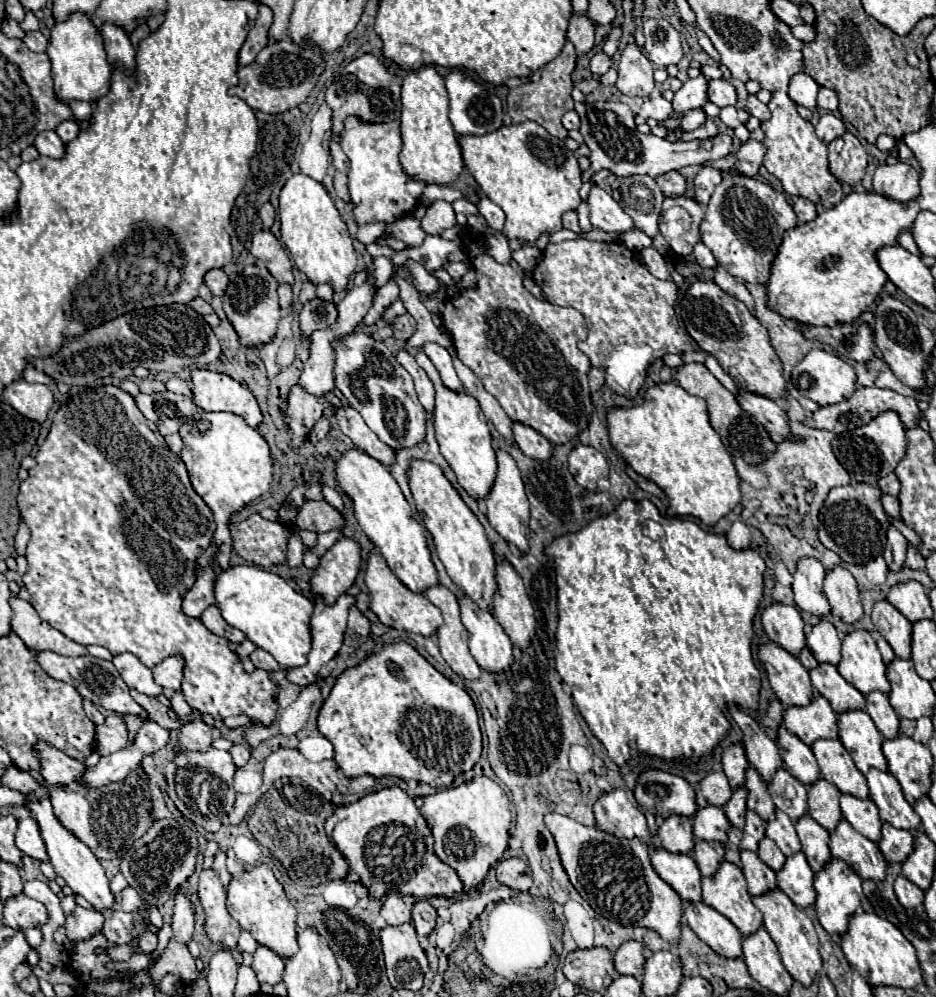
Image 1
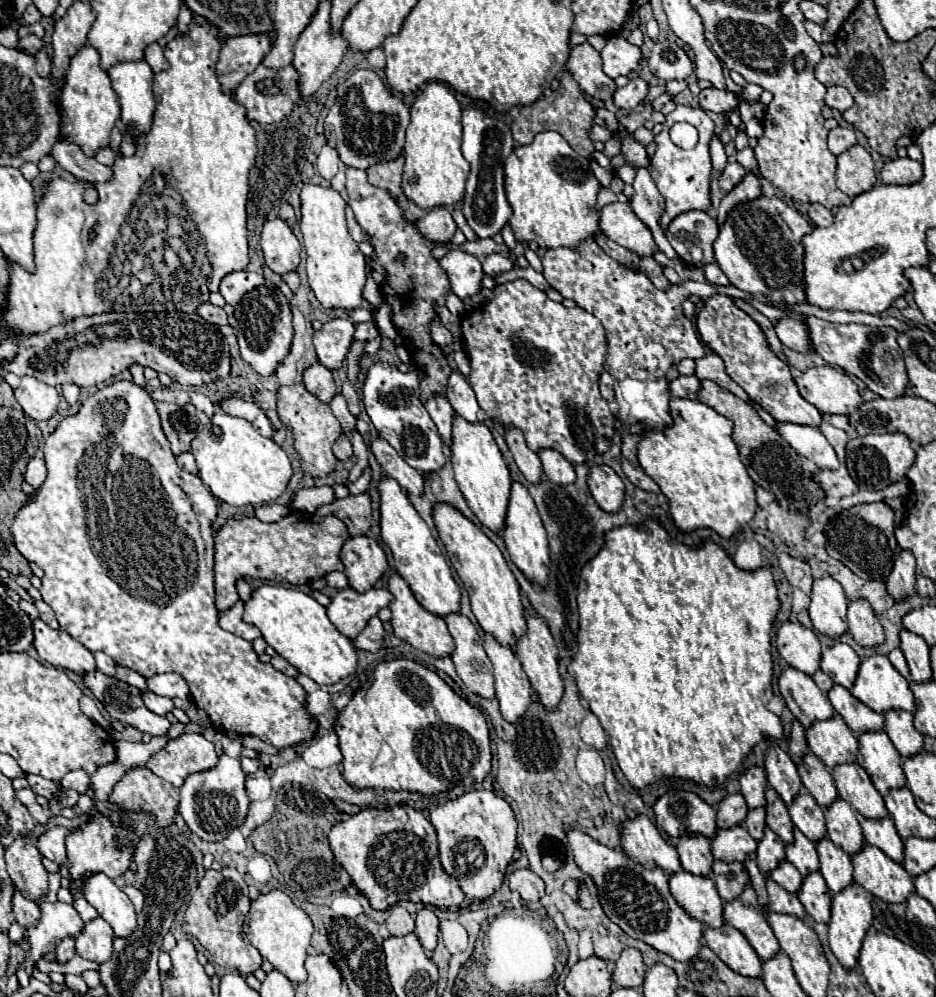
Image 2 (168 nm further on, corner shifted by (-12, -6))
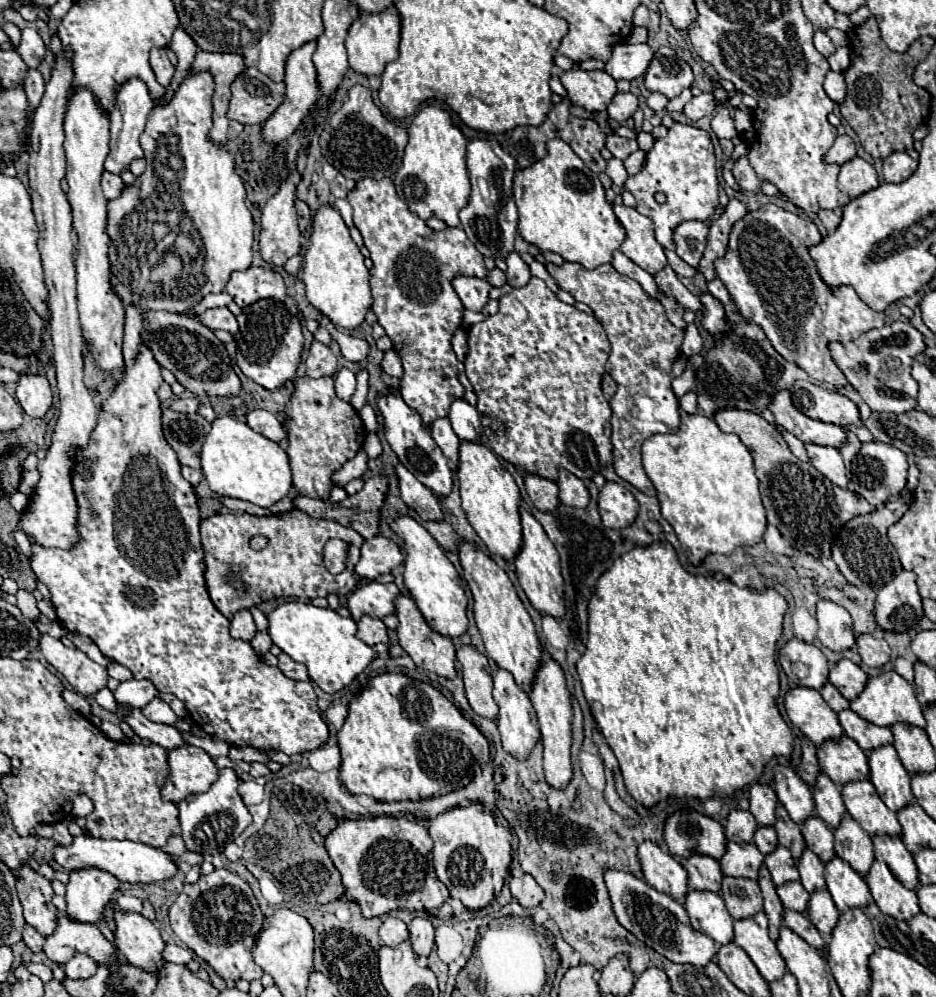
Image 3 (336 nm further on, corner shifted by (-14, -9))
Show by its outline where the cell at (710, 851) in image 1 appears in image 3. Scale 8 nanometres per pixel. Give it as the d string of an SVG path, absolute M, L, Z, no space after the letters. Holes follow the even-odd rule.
M724 877L722 879L722 897L734 919L752 917L762 909L762 895L758 881L744 877Z

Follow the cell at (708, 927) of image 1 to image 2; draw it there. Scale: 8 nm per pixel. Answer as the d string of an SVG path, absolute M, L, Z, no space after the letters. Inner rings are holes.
M724 924L722 928L706 928L704 940L708 948L736 974L748 976L748 978L760 978L762 962L756 956L750 942L744 938L742 932L736 928Z

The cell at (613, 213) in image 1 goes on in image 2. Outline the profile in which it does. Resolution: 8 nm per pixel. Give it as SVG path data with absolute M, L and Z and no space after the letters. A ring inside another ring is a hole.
M628 202L604 206L600 212L600 230L604 236L638 254L640 258L652 256L658 250L652 232L648 226L644 226L644 222L640 222L640 218L636 218L636 214L632 214Z

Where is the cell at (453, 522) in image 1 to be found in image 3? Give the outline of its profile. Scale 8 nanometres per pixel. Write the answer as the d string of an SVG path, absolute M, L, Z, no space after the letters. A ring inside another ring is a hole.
M458 541L458 557L464 569L464 579L474 597L474 619L480 629L486 653L496 661L496 665L510 671L514 679L522 685L522 689L530 691L534 673L542 659L542 649L536 635L536 627L526 607L522 605L510 577L502 567L494 563L490 555L480 551L480 547L472 541Z

